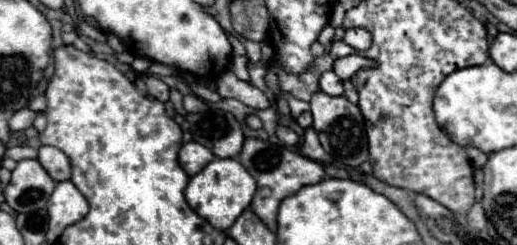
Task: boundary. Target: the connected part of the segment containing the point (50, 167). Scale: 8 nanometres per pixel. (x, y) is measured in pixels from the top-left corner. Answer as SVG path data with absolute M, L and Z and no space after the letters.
M40 146L38 162L42 164L42 168L50 174L50 178L54 182L70 180L70 160L62 150L58 150L54 146Z

